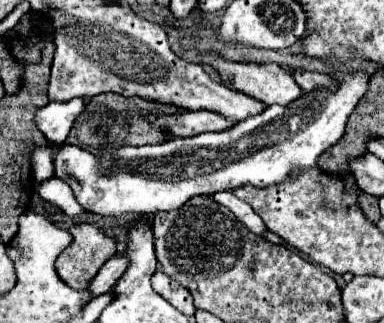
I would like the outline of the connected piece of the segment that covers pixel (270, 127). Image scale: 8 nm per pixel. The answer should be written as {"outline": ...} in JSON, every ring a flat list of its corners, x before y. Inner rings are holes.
{"outline":[[338,73,334,79,340,85,336,93,312,91,286,107,270,105,260,115,248,117,228,131,202,133,186,139,174,137,158,145,120,147,116,157,110,153,96,157,76,145,62,145,76,117,84,111,82,99,72,99,68,103,48,103,38,111,36,119,40,131,52,143,26,143,22,155,30,159,34,179,38,183,56,173,56,177,64,179,72,187,78,203,90,213,118,217,122,213,146,215,156,211,172,211,196,195,210,197,216,193,214,199,220,205,228,207,252,233,262,235,262,219,226,189,238,189,244,185,270,187,274,183,290,181,292,177,316,167,320,155,336,145,336,141,344,135,344,125,352,113,352,107,356,107,368,89,368,77,364,73]]}

